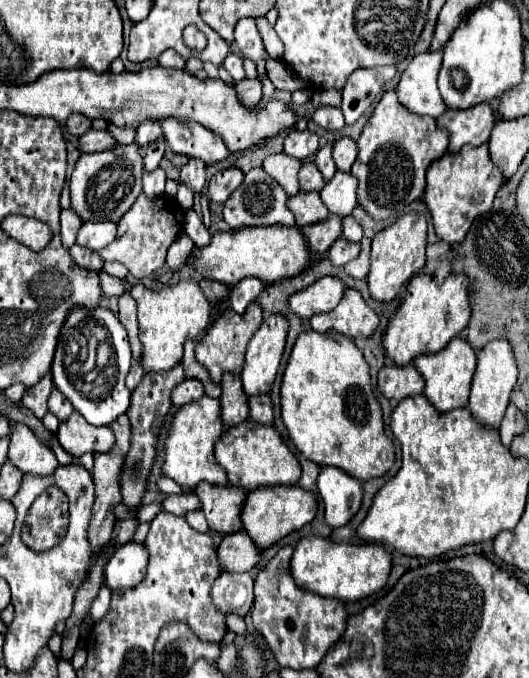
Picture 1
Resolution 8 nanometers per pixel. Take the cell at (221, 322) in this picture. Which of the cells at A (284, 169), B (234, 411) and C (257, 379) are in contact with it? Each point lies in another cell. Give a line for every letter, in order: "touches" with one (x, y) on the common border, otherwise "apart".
A: apart
B: touches (229, 373)
C: touches (247, 344)

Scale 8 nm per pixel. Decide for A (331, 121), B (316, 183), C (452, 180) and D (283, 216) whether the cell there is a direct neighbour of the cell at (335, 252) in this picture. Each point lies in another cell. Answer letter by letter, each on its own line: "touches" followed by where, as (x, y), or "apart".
A: apart
B: apart
C: apart
D: apart

